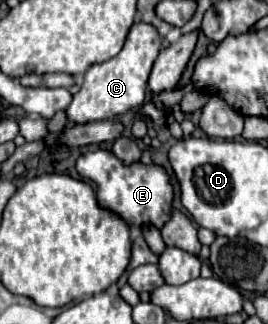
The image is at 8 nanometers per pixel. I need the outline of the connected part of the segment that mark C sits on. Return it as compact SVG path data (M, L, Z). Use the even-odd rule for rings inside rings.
M144 21L134 23L122 51L116 57L100 65L92 65L86 71L82 89L74 95L74 101L66 109L68 121L90 123L90 121L100 121L100 119L114 119L120 113L140 107L146 99L146 81L160 53L160 43L162 39L160 39L158 29L154 29L154 25L146 25Z

